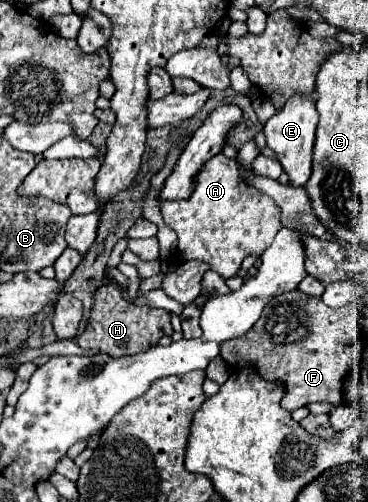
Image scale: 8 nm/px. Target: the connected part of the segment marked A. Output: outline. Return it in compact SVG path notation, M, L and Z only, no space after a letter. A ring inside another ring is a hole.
M215 155L203 165L203 173L195 177L195 193L187 201L163 201L161 217L179 237L175 259L179 263L199 259L223 279L237 277L243 259L261 255L281 229L279 209L271 197L251 193L241 179L237 161L225 155Z

